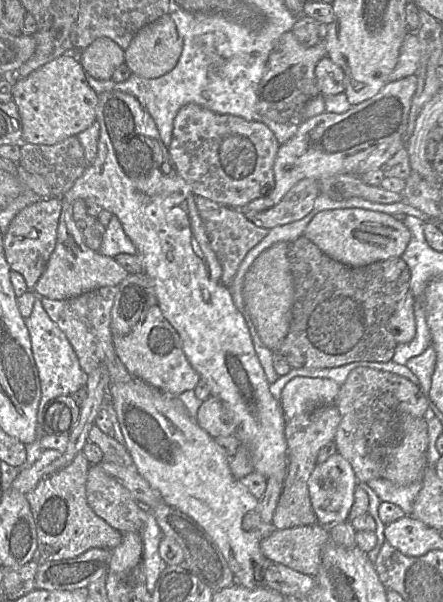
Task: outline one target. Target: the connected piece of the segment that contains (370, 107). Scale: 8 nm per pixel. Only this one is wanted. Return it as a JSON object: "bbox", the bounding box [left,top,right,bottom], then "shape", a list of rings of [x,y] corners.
{"bbox":[242,75,416,213],"shape":[[[414,75],[390,81],[374,97],[352,106],[342,114],[324,112],[303,120],[295,135],[279,147],[273,166],[274,189],[267,196],[255,199],[242,207],[242,213],[261,212],[277,205],[302,179],[354,174],[358,165],[379,146],[404,138],[416,88]]]}

